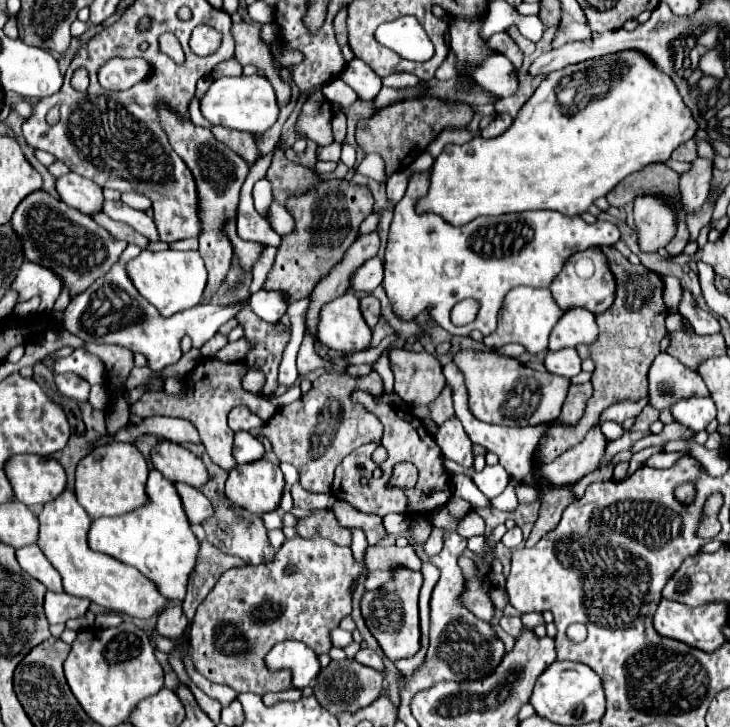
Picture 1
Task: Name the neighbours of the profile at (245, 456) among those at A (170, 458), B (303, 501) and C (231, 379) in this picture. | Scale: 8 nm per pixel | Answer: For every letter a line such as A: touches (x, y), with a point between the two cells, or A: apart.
A: apart
B: apart
C: touches (232, 448)

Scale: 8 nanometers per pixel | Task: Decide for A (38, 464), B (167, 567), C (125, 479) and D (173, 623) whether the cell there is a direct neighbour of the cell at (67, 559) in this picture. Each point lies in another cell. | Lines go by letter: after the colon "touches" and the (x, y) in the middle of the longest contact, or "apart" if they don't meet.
A: touches (55, 497)
B: touches (124, 563)
C: touches (81, 505)
D: touches (162, 608)

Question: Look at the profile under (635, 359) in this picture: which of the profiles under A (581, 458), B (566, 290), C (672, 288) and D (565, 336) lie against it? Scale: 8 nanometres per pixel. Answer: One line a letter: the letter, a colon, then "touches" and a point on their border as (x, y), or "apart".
A: touches (571, 447)
B: touches (614, 280)
C: touches (662, 292)
D: touches (596, 336)

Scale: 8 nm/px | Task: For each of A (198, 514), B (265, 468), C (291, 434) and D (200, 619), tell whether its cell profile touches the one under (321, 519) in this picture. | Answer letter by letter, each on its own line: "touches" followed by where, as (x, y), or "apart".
A: apart
B: apart
C: apart
D: touches (324, 537)

